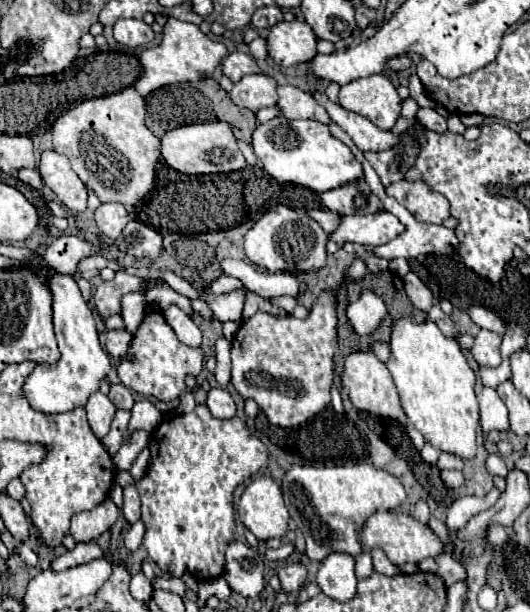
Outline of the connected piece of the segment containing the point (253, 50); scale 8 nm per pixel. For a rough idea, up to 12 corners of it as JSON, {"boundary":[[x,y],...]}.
{"boundary":[[258,37],[250,42],[255,59],[268,57],[266,40]]}

